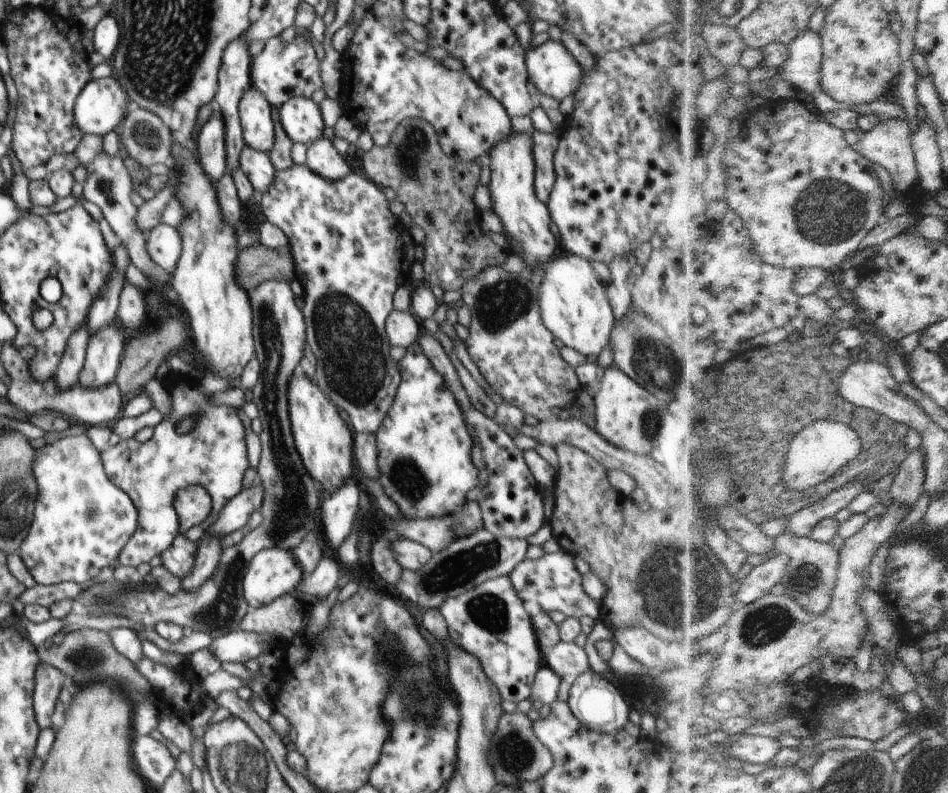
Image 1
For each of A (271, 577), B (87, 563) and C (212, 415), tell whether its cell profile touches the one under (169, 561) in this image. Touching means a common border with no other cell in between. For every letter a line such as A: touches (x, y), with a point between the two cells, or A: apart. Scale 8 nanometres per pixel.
A: apart
B: apart
C: touches (170, 545)

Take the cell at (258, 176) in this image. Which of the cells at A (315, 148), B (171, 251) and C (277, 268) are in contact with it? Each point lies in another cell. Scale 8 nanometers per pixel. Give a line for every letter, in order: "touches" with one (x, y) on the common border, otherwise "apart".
A: apart
B: apart
C: apart

